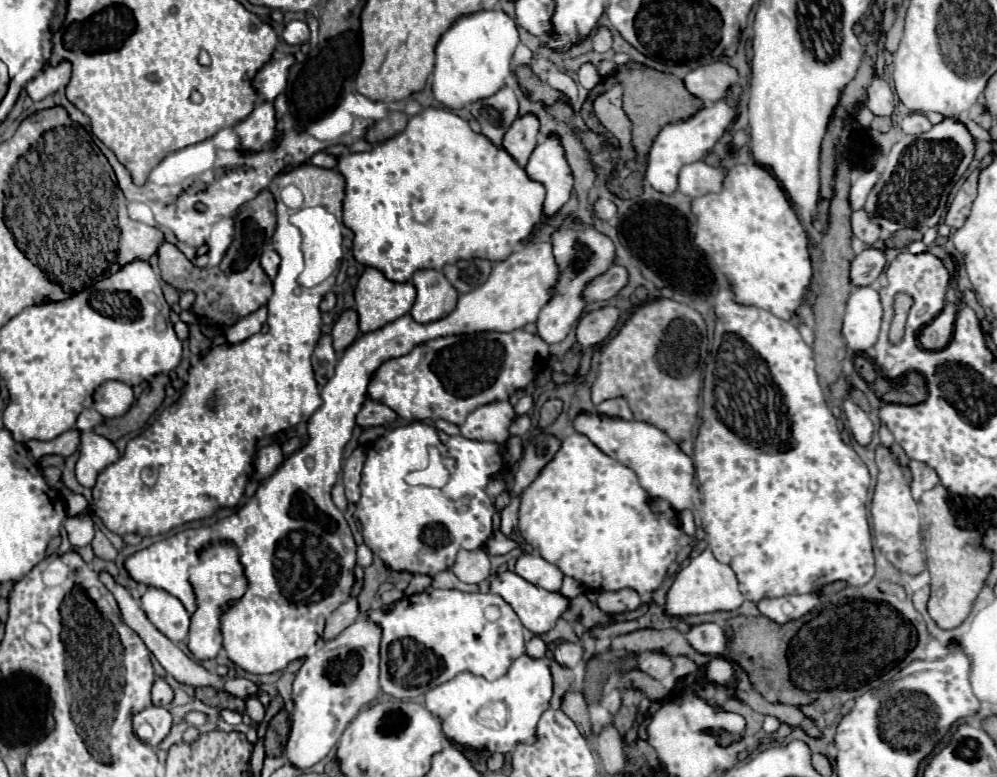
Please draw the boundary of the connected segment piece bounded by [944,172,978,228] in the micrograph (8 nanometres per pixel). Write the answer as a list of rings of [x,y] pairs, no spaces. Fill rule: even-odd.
[[[978,172],[968,176],[966,182],[962,184],[962,188],[958,190],[954,202],[948,208],[944,224],[948,224],[950,228],[960,228],[966,222],[966,218],[970,214],[970,206],[976,198],[976,184],[978,184]]]

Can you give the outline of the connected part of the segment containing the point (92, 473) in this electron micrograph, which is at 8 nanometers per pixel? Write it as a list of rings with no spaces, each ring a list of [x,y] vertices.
[[[88,408],[76,420],[76,430],[80,432],[80,458],[76,462],[76,478],[86,488],[92,488],[98,474],[120,458],[116,446],[94,432],[94,426],[100,424],[102,418],[104,416],[100,412]]]

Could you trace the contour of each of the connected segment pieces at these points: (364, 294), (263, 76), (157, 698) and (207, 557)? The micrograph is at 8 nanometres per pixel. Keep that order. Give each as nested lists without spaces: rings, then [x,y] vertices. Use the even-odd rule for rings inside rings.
[[[366,268],[364,274],[360,276],[358,280],[358,286],[356,286],[356,312],[360,316],[360,332],[366,334],[366,332],[372,332],[372,330],[378,330],[382,328],[384,324],[404,316],[410,312],[412,304],[414,304],[414,298],[416,298],[416,290],[410,282],[390,282],[380,270],[374,270],[374,268]]]
[[[292,54],[282,56],[280,60],[264,64],[262,70],[254,78],[254,88],[258,90],[258,94],[272,102],[286,88],[288,70],[290,70],[292,64],[294,64],[294,56]]]
[[[156,680],[152,686],[152,704],[168,708],[174,698],[174,690],[168,686],[166,680]]]
[[[216,542],[208,544],[198,554],[198,564],[190,566],[190,584],[196,594],[196,612],[190,618],[190,634],[188,634],[188,648],[196,660],[212,660],[222,648],[222,632],[220,632],[220,620],[226,612],[228,604],[232,600],[238,600],[246,592],[246,578],[244,578],[244,566],[240,564],[238,548],[232,542]],[[222,572],[228,572],[234,576],[234,582],[230,586],[220,584],[218,576]]]

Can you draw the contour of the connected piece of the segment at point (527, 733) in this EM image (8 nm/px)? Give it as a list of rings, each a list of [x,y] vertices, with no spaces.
[[[520,656],[510,670],[490,682],[486,678],[462,672],[456,678],[432,688],[426,694],[426,708],[442,722],[442,732],[454,742],[490,754],[512,752],[518,742],[534,742],[534,726],[552,698],[550,666],[544,660]]]

